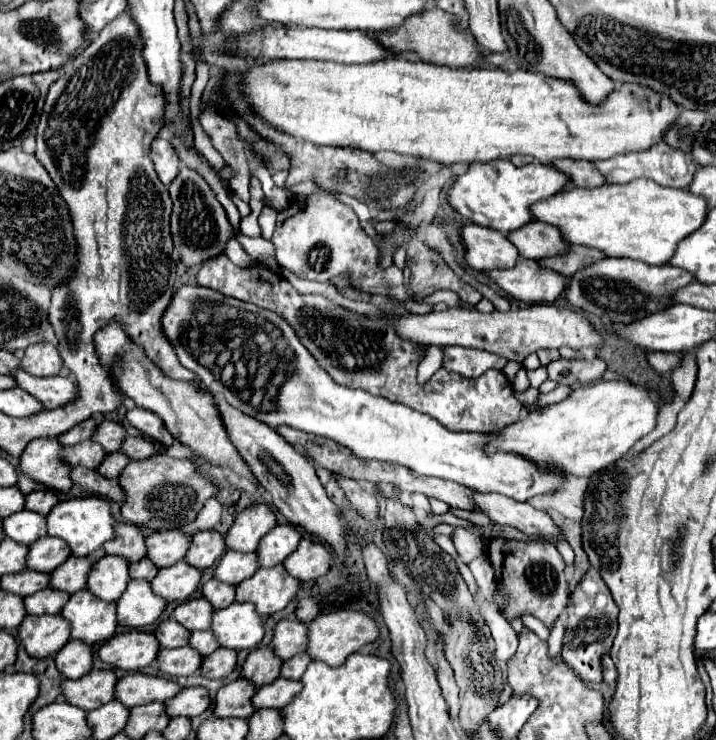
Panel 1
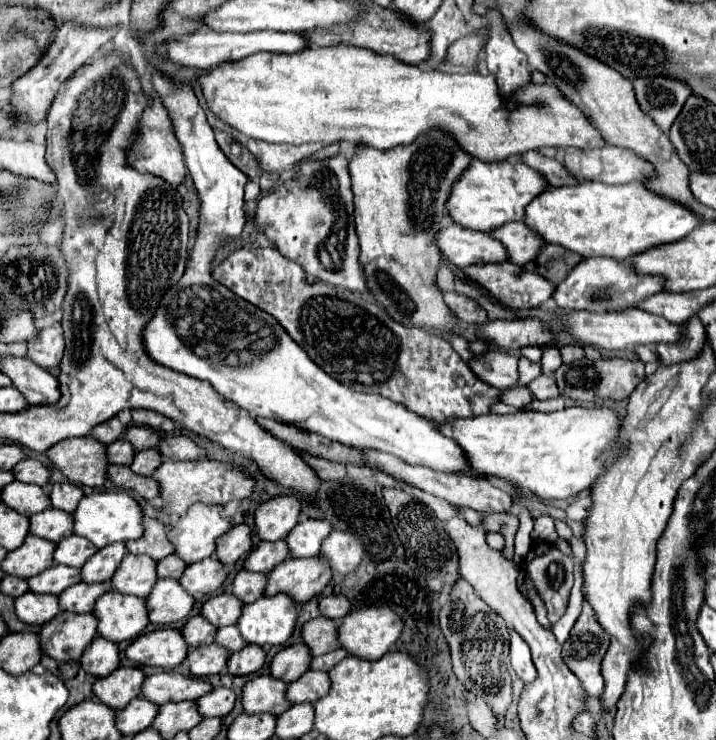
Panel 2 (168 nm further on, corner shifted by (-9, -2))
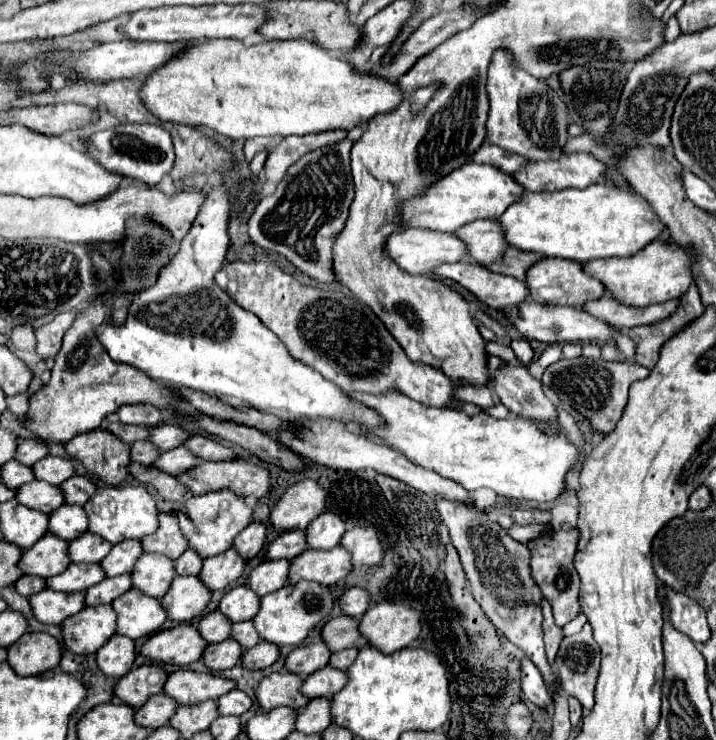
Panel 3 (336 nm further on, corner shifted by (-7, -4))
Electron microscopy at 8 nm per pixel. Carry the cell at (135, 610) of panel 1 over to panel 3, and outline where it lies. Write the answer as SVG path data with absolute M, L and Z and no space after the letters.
M178 576L168 590L168 596L162 598L162 604L170 620L190 622L204 612L210 598L212 592L198 576Z

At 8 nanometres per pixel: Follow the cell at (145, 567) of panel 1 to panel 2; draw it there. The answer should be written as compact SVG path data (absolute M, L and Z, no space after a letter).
M170 554L156 564L158 578L180 578L184 568L186 568L186 564L176 554Z

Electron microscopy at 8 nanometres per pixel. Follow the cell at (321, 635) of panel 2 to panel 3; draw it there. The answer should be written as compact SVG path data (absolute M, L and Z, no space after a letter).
M350 616L332 618L322 630L322 638L332 648L332 652L346 650L346 648L364 648L368 646L368 640L364 640L364 636L360 634L358 624L360 620Z

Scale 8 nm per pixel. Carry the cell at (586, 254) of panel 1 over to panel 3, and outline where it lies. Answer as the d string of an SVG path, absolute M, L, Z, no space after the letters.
M506 248L502 254L502 260L496 264L498 270L508 272L510 276L524 280L524 270L528 270L530 264L534 264L536 260L542 260L544 256L536 256L534 252L520 252L516 248Z

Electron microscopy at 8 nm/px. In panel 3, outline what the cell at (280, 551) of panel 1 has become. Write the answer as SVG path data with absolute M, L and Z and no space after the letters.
M322 512L320 518L312 520L312 524L306 528L308 536L308 548L312 550L330 550L340 544L346 524L344 520L334 512Z

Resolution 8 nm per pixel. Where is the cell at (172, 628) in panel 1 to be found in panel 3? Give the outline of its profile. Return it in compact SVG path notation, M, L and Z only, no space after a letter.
M216 610L216 612L210 612L208 616L204 616L200 620L198 630L208 642L224 642L230 636L232 622L222 612Z

